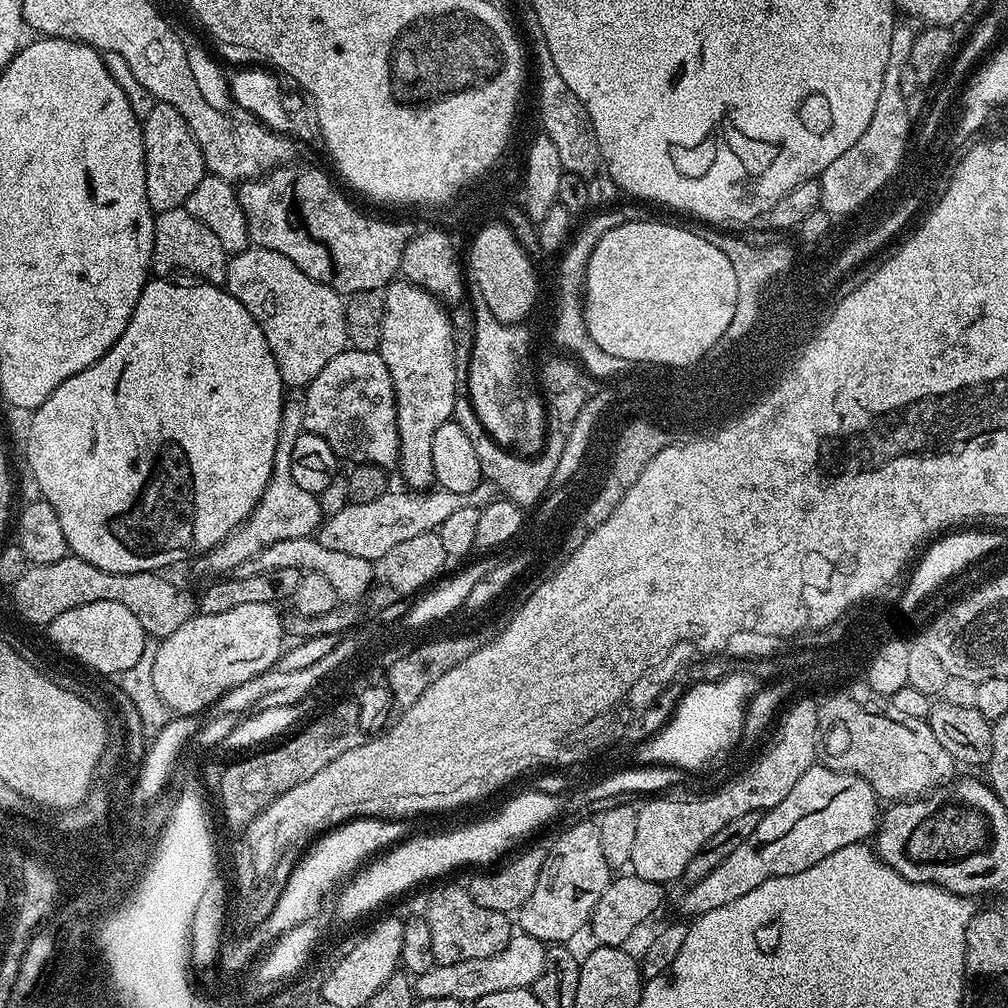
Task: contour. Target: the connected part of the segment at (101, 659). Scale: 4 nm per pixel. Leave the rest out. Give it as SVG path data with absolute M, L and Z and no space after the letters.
M113 600L90 602L86 606L66 610L66 614L58 614L58 618L46 625L46 632L58 651L73 656L78 663L96 672L113 674L128 671L138 664L146 637L142 622L138 622L136 615Z

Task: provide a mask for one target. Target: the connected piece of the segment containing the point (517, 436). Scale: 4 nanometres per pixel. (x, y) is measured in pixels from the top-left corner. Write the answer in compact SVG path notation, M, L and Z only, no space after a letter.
M475 287L471 289L472 316L476 319L476 329L472 332L472 357L468 360L468 389L466 395L471 400L482 426L489 436L500 445L501 449L508 448L520 458L538 456L544 448L544 439L548 433L548 413L546 400L541 396L518 396L518 378L512 378L512 360L510 360L510 332L504 332L502 322L498 318L488 318L490 306L486 306L486 298Z

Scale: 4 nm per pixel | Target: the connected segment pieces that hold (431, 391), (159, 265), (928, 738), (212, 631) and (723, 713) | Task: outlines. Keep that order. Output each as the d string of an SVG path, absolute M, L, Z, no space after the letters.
M397 278L383 289L384 317L378 349L390 370L396 395L396 421L400 458L398 469L407 487L428 490L436 484L434 474L434 434L438 426L452 420L456 389L456 340L452 337L449 309L427 290Z
M183 207L166 210L156 216L151 271L157 277L171 277L176 274L172 272L181 268L197 281L220 286L224 284L229 259L229 253L224 251L222 242L218 242L215 234L208 227L202 226L202 222L198 222L198 218L194 218L194 214L190 214Z
M895 715L891 716L890 722L868 718L868 722L842 722L842 724L846 726L848 734L846 736L842 732L832 734L832 740L826 748L826 756L830 762L824 763L823 767L838 770L840 766L840 772L856 768L852 770L852 774L865 780L876 791L881 801L907 802L913 798L923 797L953 779L953 758L950 754L946 754L946 750L942 750L942 742L934 738L934 730L930 730L927 719L916 723L914 734L908 727L908 721Z
M253 602L250 606L237 606L235 610L226 610L226 614L193 614L174 634L163 637L154 657L153 686L158 698L173 713L190 716L200 714L203 708L211 709L216 701L231 688L249 682L256 675L269 669L275 669L277 660L285 651L284 636L286 624L280 621L277 605Z
M729 672L702 684L693 684L680 697L668 723L651 737L652 745L648 749L635 749L640 759L637 761L644 766L677 764L680 768L700 768L719 752L726 751L732 743L736 744L741 739L748 704L762 687L761 681L755 678L751 672Z

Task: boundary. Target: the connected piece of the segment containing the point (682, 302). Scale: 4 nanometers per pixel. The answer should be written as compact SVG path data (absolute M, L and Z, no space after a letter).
M641 218L634 222L626 222L622 226L614 226L614 230L610 230L610 234L604 235L598 242L598 246L594 246L594 250L590 254L589 265L586 268L585 288L582 295L584 298L584 321L590 330L590 338L594 338L594 342L598 342L598 346L602 350L606 350L606 354L636 365L640 360L679 362L700 356L700 352L704 352L704 348L708 348L708 344L712 344L712 340L716 340L716 336L720 336L720 332L724 332L724 327L728 325L728 316L732 316L732 304L738 299L738 287L734 269L730 266L726 254L722 254L722 250L718 250L710 242L700 238L698 234L694 234L691 227L679 228L676 224L663 224L660 220Z

